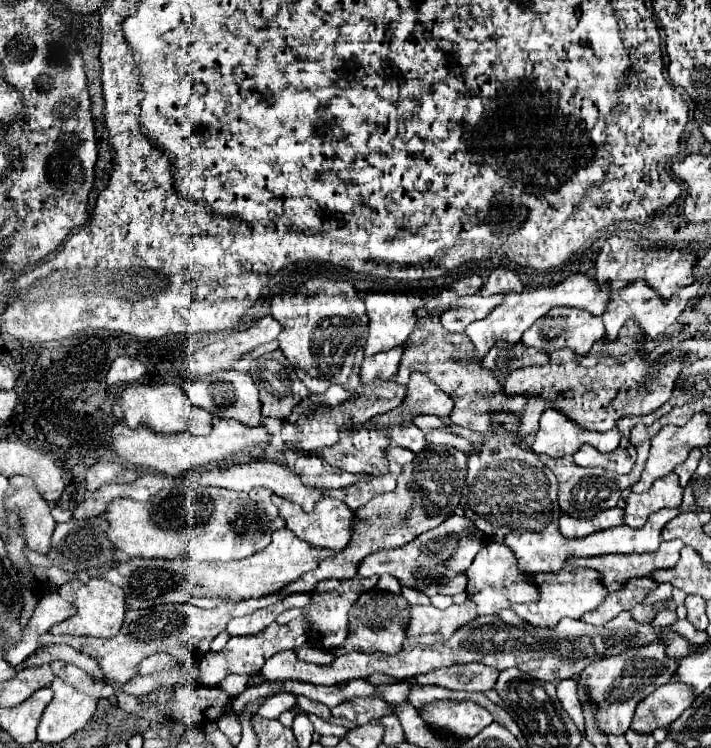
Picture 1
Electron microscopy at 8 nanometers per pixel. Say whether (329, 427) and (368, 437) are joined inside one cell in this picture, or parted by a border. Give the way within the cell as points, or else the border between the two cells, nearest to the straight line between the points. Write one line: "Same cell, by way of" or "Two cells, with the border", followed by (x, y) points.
Two cells, with the border (316, 454), (323, 448), (334, 446), (339, 441), (339, 436), (341, 432), (353, 431), (357, 428), (361, 428), (362, 425), (371, 424)

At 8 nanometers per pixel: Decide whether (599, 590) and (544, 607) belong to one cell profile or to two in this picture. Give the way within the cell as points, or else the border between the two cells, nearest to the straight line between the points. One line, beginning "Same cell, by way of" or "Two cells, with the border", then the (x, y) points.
Same cell, by way of (572, 600)

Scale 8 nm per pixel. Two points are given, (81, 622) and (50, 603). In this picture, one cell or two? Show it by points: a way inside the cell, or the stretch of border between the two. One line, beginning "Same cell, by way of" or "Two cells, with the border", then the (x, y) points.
Two cells, with the border (50, 633), (51, 628), (55, 624), (64, 622), (67, 618), (71, 618), (71, 616), (76, 614), (76, 606), (65, 600), (58, 591)

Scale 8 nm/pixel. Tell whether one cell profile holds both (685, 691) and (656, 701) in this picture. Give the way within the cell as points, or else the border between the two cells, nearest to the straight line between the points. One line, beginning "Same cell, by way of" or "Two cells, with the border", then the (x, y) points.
Same cell, by way of (668, 692)

